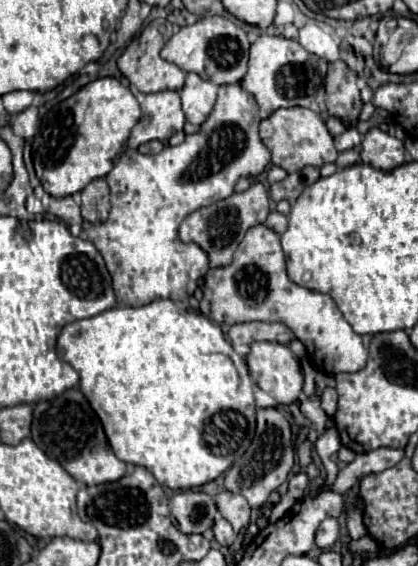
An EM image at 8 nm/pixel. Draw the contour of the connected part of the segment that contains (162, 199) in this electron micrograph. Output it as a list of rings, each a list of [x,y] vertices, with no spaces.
[[[239,84],[219,86],[219,96],[211,116],[201,124],[199,132],[187,136],[179,146],[165,146],[159,154],[141,154],[137,150],[125,150],[115,168],[105,176],[111,188],[111,212],[109,218],[101,224],[83,222],[83,240],[95,244],[101,252],[107,270],[113,278],[113,290],[117,302],[125,306],[145,306],[157,298],[169,298],[173,302],[187,304],[195,288],[201,284],[203,276],[209,270],[209,258],[197,244],[185,244],[177,238],[177,228],[181,220],[205,206],[211,206],[219,200],[229,198],[235,192],[239,178],[259,176],[271,162],[271,152],[259,136],[259,116],[257,102]]]

